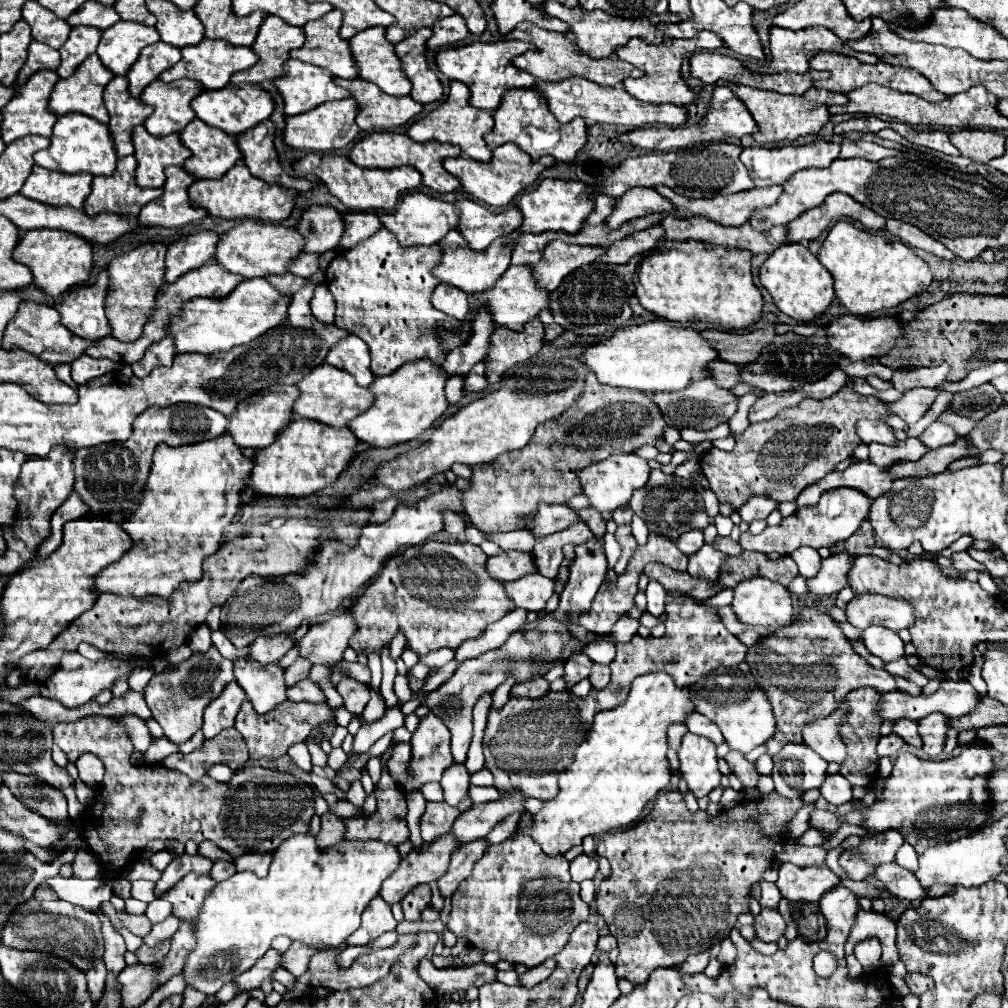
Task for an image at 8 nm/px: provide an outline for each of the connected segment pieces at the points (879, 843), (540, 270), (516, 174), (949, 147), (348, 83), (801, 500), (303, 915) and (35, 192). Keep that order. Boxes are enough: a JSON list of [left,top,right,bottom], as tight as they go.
[[839,830,903,880],[531,240,605,292],[445,144,555,206],[909,132,957,154],[335,80,423,132],[797,462,894,506],[183,836,401,996],[21,166,93,208]]

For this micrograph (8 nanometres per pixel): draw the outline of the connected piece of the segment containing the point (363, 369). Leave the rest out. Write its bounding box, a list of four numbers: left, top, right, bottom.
[327,336,373,386]

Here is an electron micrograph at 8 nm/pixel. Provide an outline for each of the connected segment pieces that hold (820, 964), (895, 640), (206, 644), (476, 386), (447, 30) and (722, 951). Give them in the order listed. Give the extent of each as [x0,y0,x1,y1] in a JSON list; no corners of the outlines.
[[813,952,837,976],[863,626,903,662],[187,624,212,653],[463,362,487,392],[427,14,469,50],[717,938,737,966]]

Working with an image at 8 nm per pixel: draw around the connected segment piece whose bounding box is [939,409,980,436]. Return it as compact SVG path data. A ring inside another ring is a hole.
M948 409L941 414L939 420L950 425L958 436L967 435L980 422L980 420L961 416L960 414L951 412Z

